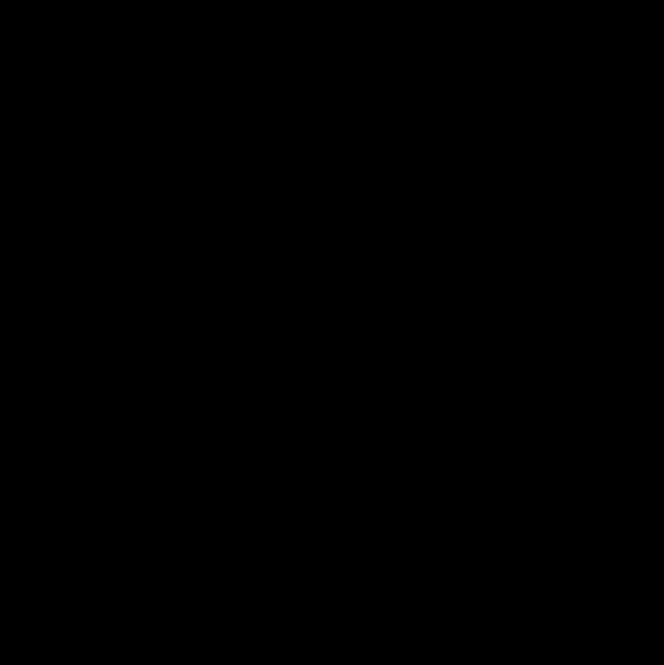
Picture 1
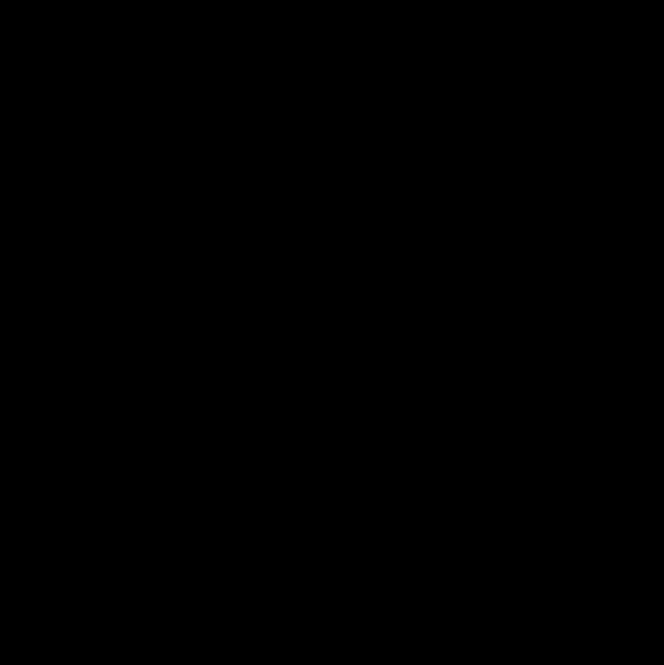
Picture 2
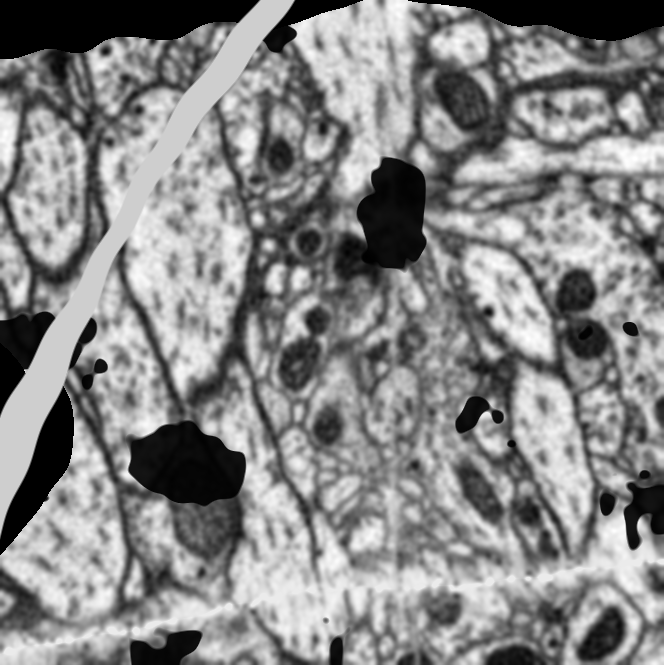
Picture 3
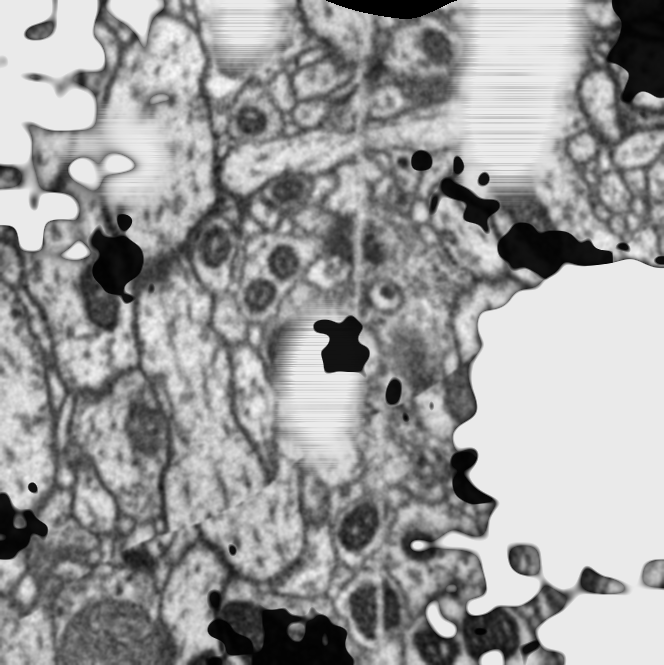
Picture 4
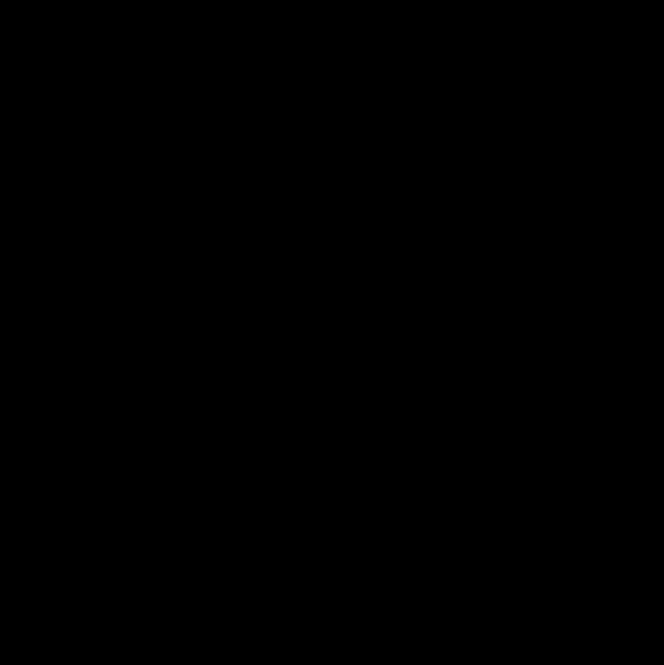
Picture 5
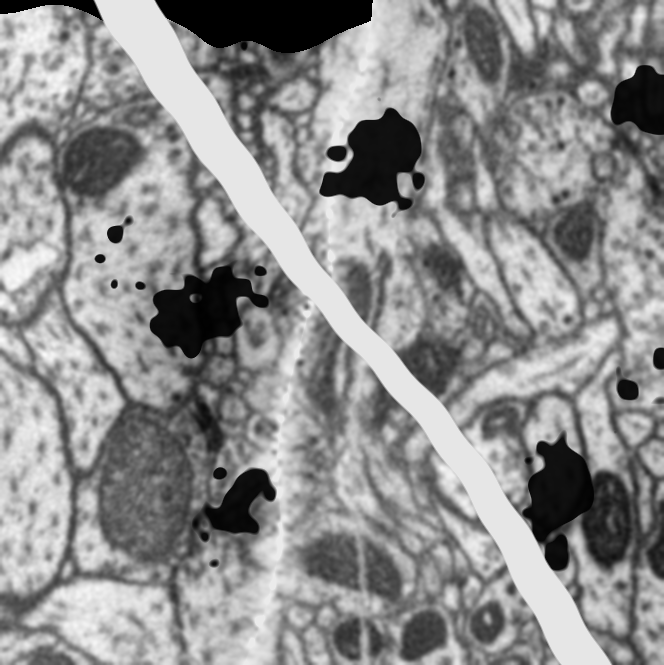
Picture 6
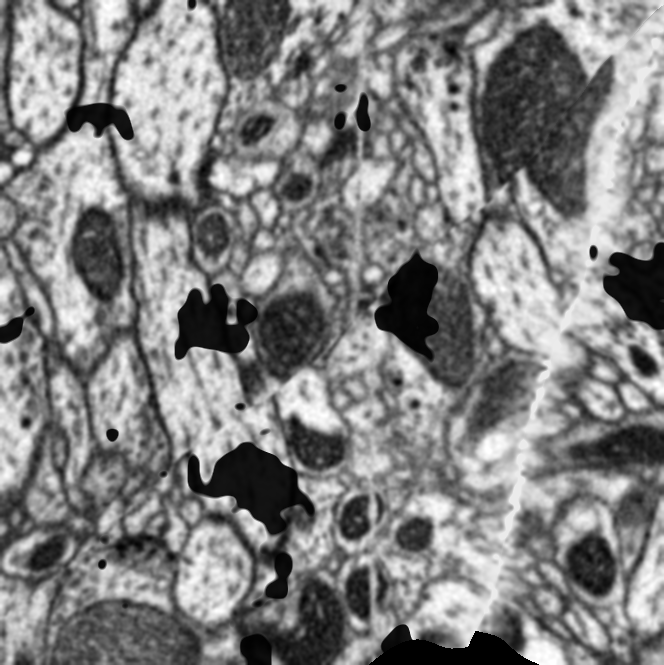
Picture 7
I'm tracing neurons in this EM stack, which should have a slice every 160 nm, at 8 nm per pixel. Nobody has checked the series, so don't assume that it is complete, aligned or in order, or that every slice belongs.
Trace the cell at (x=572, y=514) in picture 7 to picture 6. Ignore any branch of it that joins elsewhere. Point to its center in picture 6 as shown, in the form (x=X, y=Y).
(x=497, y=621)

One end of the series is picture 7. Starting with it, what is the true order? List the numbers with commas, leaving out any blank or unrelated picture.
7, 4, 3, 6

